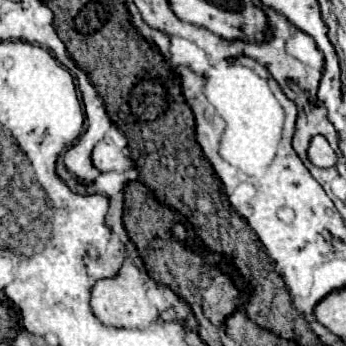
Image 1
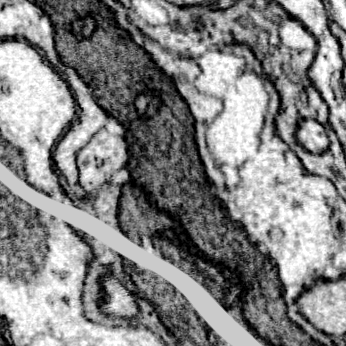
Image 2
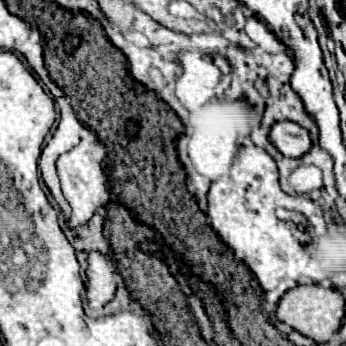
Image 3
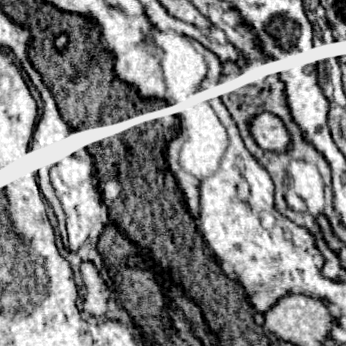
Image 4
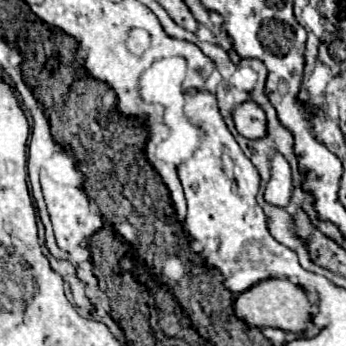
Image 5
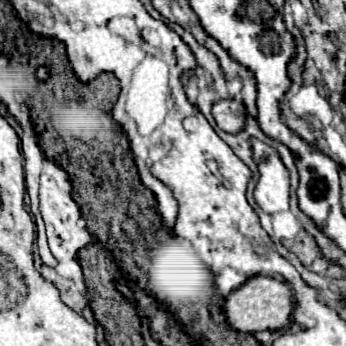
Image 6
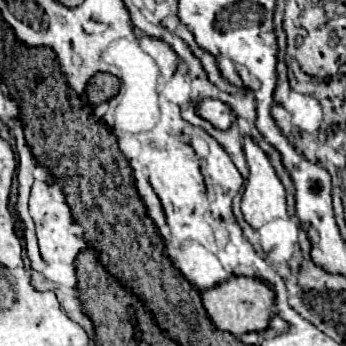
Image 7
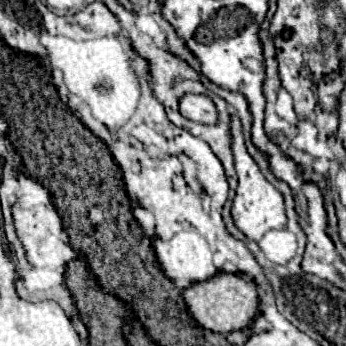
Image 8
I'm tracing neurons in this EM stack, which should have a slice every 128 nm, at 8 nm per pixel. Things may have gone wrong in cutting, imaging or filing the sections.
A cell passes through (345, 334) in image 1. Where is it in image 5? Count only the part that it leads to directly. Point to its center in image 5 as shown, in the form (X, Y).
(276, 303)

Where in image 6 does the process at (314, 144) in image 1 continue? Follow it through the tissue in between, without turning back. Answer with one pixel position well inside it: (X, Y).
(230, 115)

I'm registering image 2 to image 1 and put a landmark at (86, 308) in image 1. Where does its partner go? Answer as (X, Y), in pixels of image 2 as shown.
(82, 313)

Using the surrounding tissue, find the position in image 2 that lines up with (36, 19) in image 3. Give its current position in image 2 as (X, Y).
(40, 15)

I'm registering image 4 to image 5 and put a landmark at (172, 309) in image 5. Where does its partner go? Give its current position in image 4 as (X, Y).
(175, 316)

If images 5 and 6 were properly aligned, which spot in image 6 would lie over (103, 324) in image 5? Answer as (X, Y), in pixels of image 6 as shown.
(100, 323)

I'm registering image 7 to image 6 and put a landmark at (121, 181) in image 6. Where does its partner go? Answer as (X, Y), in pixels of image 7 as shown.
(125, 179)

